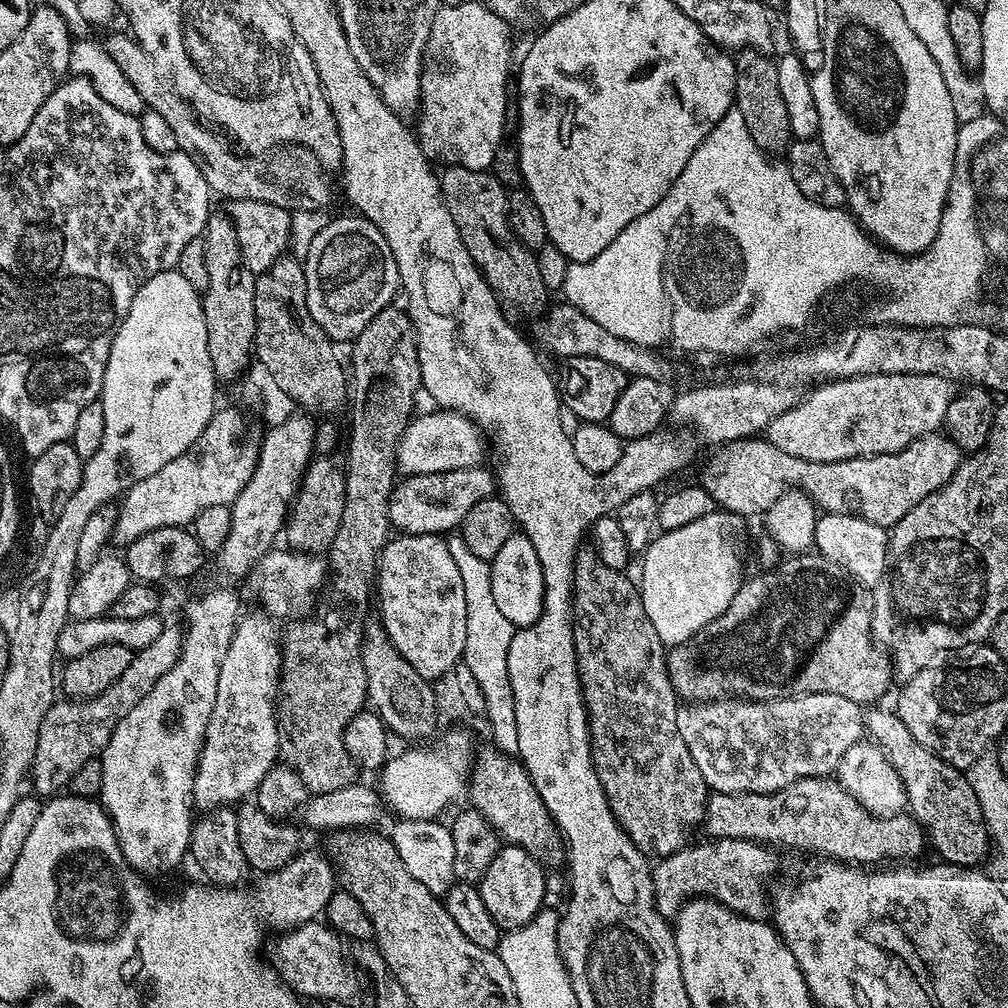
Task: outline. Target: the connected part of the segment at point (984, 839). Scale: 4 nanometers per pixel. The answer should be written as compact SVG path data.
M872 706L864 712L864 727L900 776L908 799L907 811L912 819L924 829L941 861L957 866L979 865L976 863L989 855L990 839L982 810L965 773L919 744L895 711L888 709L887 712L880 707Z

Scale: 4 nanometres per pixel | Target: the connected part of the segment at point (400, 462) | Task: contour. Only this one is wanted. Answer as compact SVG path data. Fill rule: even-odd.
M432 410L425 416L413 415L409 420L406 430L400 436L396 444L396 454L394 459L395 470L401 477L417 476L418 474L438 474L446 470L462 470L463 468L475 468L483 465L484 444L486 448L485 433L480 431L478 425L468 416L460 412L450 412L447 410Z

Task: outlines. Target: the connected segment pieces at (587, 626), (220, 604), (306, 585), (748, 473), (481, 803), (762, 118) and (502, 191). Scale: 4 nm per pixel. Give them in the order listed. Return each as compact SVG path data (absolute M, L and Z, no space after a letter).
M595 551L577 552L572 583L574 654L588 715L592 761L602 782L606 802L639 852L652 858L663 858L679 848L688 847L693 839L692 831L705 823L710 789L694 758L690 758L682 734L678 734L678 697L668 676L666 645L658 638L658 630L654 630L650 618L646 618L639 587L633 577L631 580L624 575L628 574L606 566L606 562L596 557Z
M204 592L196 596L184 608L188 628L183 629L184 649L166 674L158 678L158 686L126 714L114 726L114 734L99 757L102 766L102 786L98 797L104 811L112 820L112 829L120 843L120 851L133 872L145 878L153 878L159 872L168 872L189 855L194 823L194 778L196 763L204 745L206 726L210 722L210 710L214 710L214 698L218 694L218 673L222 670L222 658L230 650L230 642L240 623L242 607L232 592Z
M279 546L273 547L267 554L257 560L253 568L248 569L248 592L254 599L260 600L259 607L269 616L292 616L288 618L308 618L313 615L312 607L316 604L316 595L320 587L325 587L330 573L325 557L320 554L293 552Z
M929 434L919 436L902 450L887 452L877 456L855 456L849 460L839 460L833 464L826 462L810 462L806 458L794 458L786 454L786 450L778 450L778 446L769 443L766 438L749 438L732 440L729 444L721 444L716 452L704 464L698 483L701 488L714 498L717 509L733 512L745 518L763 517L774 502L778 502L781 494L789 490L799 490L808 496L817 509L834 514L850 514L866 518L866 522L874 522L884 529L891 529L908 511L914 510L922 498L934 494L958 470L962 459L960 447L947 434Z
M495 746L484 749L481 747L474 756L466 796L471 807L480 812L482 818L486 818L486 822L490 822L501 841L517 844L519 848L526 849L532 856L549 865L556 864L559 860L561 863L560 831L556 829L556 824L550 818L542 798L538 798L538 790L534 790L528 771L519 759L513 758L507 752L501 752Z
M741 49L735 55L735 94L734 106L745 119L746 130L749 130L757 151L776 154L776 151L787 149L790 143L789 118L782 94L779 93L778 72L775 61L765 53L752 49Z
M455 166L445 167L443 171L444 173L442 171L439 173L438 179L440 193L444 195L444 205L446 210L450 210L450 218L454 218L454 226L458 226L458 234L462 238L470 258L484 276L484 281L509 309L512 307L517 308L520 312L537 311L536 313L539 313L545 307L544 295L546 295L542 274L538 274L535 251L526 247L515 236L508 224L508 192L504 185L498 182L498 178L493 176L491 171L479 172Z

